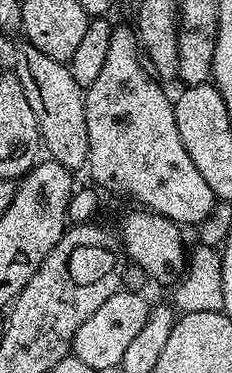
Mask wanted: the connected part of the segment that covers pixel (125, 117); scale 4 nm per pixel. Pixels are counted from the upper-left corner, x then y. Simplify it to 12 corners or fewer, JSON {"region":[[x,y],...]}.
{"region":[[118,24],[84,90],[94,186],[197,227],[215,198]]}

